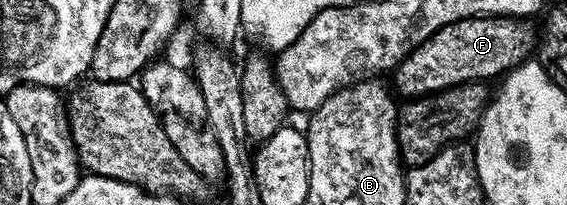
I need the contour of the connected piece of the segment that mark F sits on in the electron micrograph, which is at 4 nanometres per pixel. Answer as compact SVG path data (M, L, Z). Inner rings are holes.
M470 17L449 23L441 27L425 43L421 43L411 52L407 58L400 61L393 70L395 85L393 89L400 98L414 99L416 97L426 97L433 93L439 93L442 89L452 89L454 85L464 85L470 81L490 82L490 77L494 79L502 78L504 75L523 64L536 52L537 33L530 29L528 22L523 19L513 17Z

